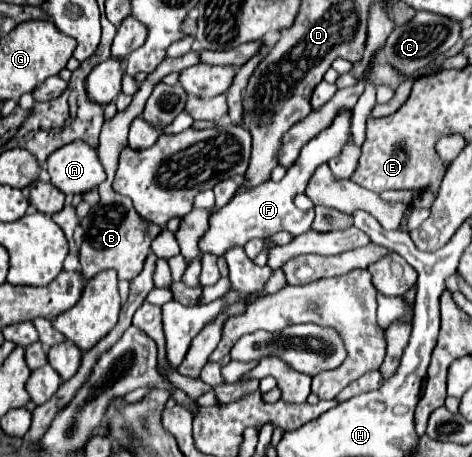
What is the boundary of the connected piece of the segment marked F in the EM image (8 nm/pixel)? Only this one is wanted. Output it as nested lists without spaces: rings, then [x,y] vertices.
[[[343,108],[341,112],[337,112],[333,122],[301,148],[301,154],[297,156],[293,166],[287,168],[287,174],[285,174],[285,178],[281,182],[269,180],[265,184],[259,184],[257,188],[243,190],[229,204],[225,204],[221,210],[213,212],[211,218],[209,218],[209,230],[205,232],[205,236],[199,242],[201,254],[203,252],[213,252],[217,256],[223,256],[229,248],[233,248],[237,244],[245,244],[251,238],[267,238],[267,236],[271,236],[271,234],[275,234],[279,230],[287,230],[293,236],[311,230],[313,210],[301,212],[293,204],[295,196],[305,192],[313,172],[321,164],[325,164],[331,158],[341,154],[341,150],[345,148],[345,144],[349,142],[349,136],[351,136],[351,116],[353,116],[353,112],[349,108]]]

